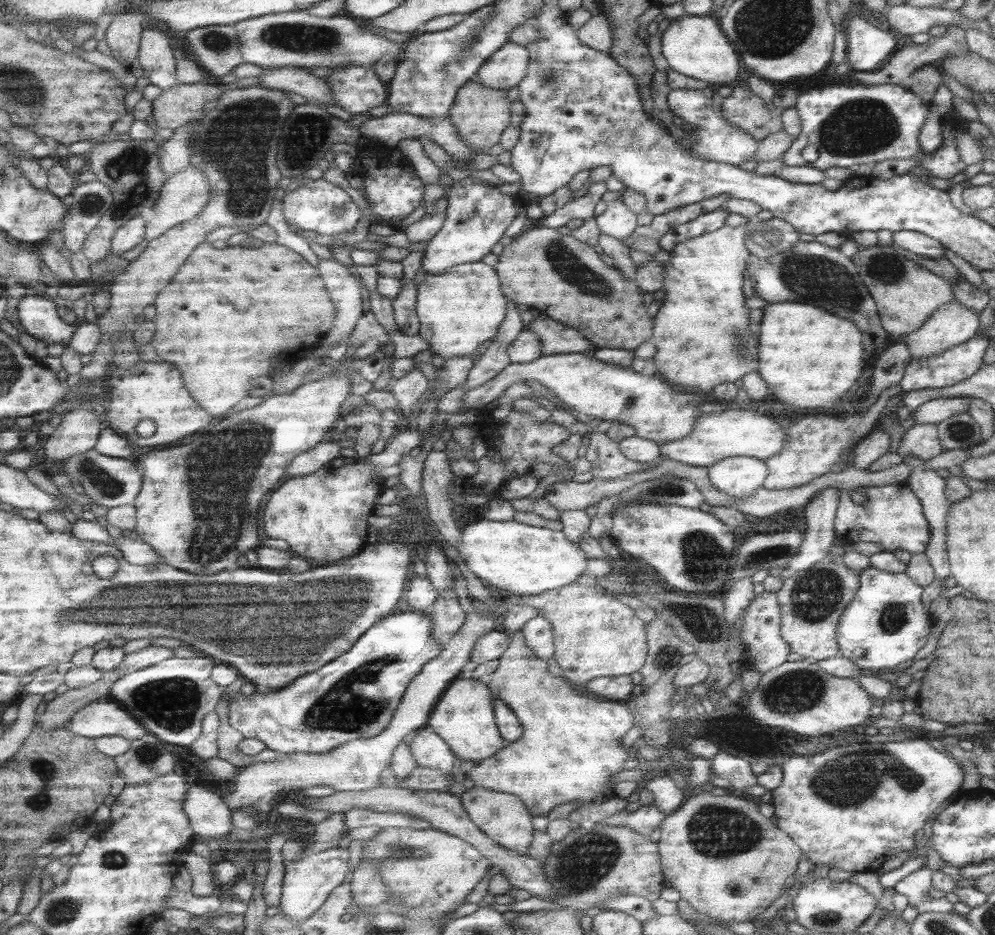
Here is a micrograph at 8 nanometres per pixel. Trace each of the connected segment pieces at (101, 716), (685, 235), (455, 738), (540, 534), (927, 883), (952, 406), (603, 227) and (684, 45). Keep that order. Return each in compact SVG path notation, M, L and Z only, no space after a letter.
M94 702L85 706L72 717L69 729L78 736L92 739L123 736L131 741L149 733L142 721L114 702Z
M720 207L712 212L697 216L696 219L686 224L672 228L672 230L669 230L664 236L659 238L662 256L665 256L666 252L672 250L675 244L707 232L718 230L721 226L725 225L724 222L726 222L728 216L730 216L730 211L724 207Z
M460 677L437 704L428 726L452 746L461 760L480 763L490 759L508 743L495 721L495 699L486 680Z
M479 516L464 522L464 540L462 540L462 548L459 552L462 559L466 561L468 569L483 584L494 586L496 589L505 592L506 595L512 594L516 597L537 596L574 583L580 576L584 575L588 561L588 557L584 555L584 550L566 539L563 531L527 526L514 520L494 522Z
M920 867L902 878L894 885L894 892L906 896L910 906L914 906L918 914L923 912L953 912L953 903L946 896L941 898L930 897L931 878L933 871L928 867Z
M938 397L921 404L911 413L910 419L914 418L916 424L938 424L951 416L966 413L970 403L970 397Z
M621 200L608 203L604 213L594 219L601 234L617 238L620 242L630 238L637 227L637 215Z
M683 16L671 20L662 35L662 56L668 61L672 71L702 80L711 87L728 86L736 80L740 72L740 58L732 48L730 39L722 32L714 18L706 16Z

